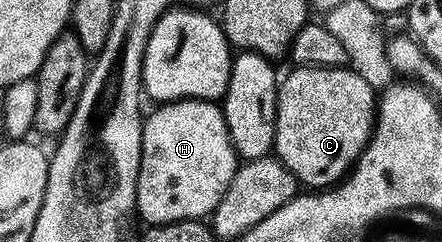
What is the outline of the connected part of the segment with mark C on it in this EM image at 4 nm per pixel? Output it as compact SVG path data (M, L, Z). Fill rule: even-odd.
M296 66L288 73L282 76L279 83L279 96L277 97L277 105L275 106L275 145L274 154L281 162L286 165L289 170L295 174L296 180L300 184L303 183L307 189L326 189L342 180L344 176L350 172L353 164L358 160L360 153L367 148L367 142L371 140L371 133L375 129L375 112L377 110L377 91L371 87L369 82L356 73L355 70L348 69L346 66L338 67L321 67L321 66Z

